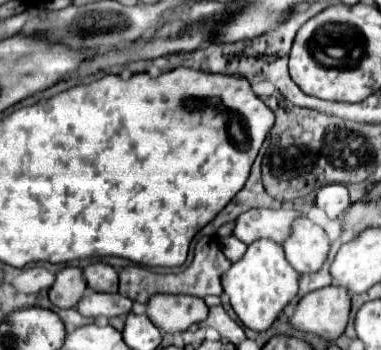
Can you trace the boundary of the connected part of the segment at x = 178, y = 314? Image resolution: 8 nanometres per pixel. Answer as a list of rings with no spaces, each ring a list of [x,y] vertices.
[[[157,294],[149,298],[147,316],[149,320],[169,332],[185,332],[189,326],[199,324],[207,318],[209,308],[201,298],[195,296],[173,296],[173,294]]]

